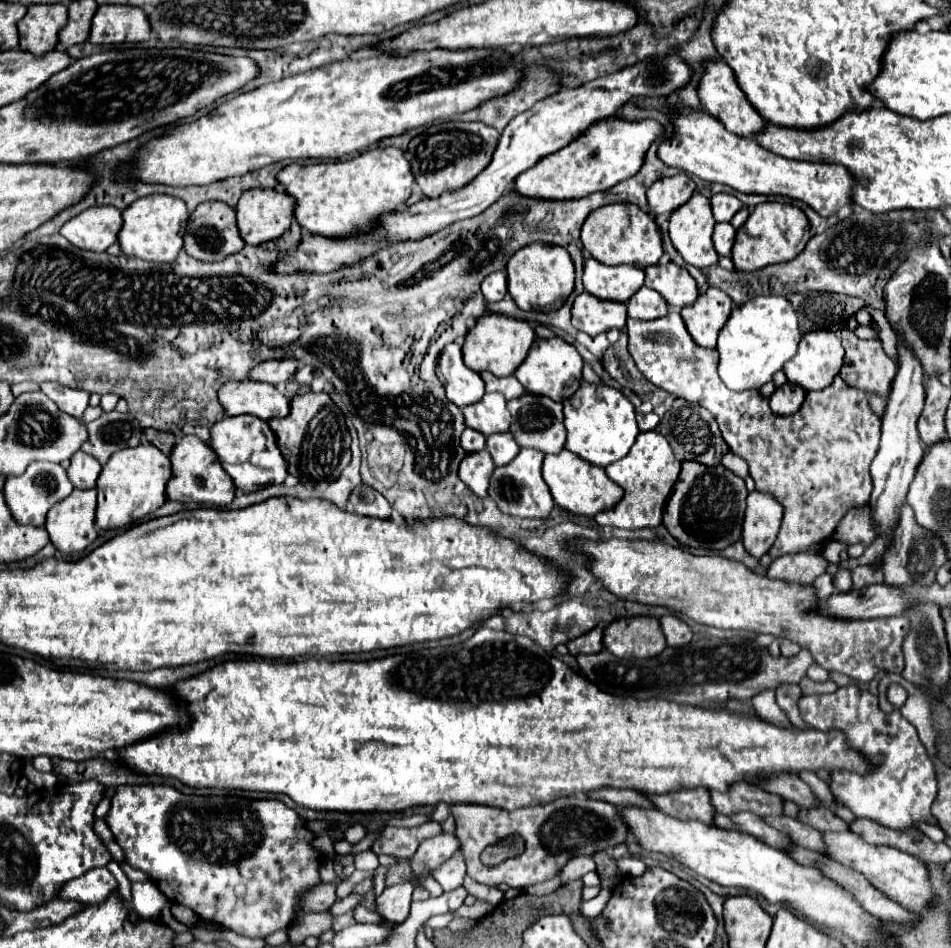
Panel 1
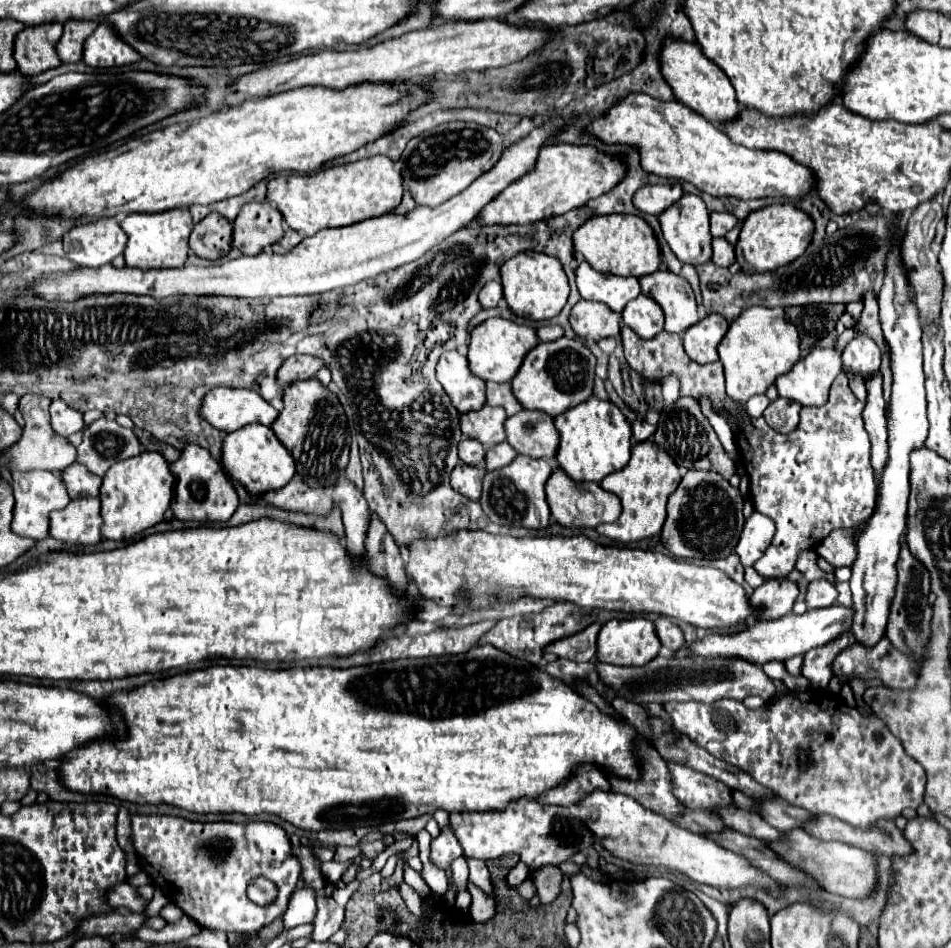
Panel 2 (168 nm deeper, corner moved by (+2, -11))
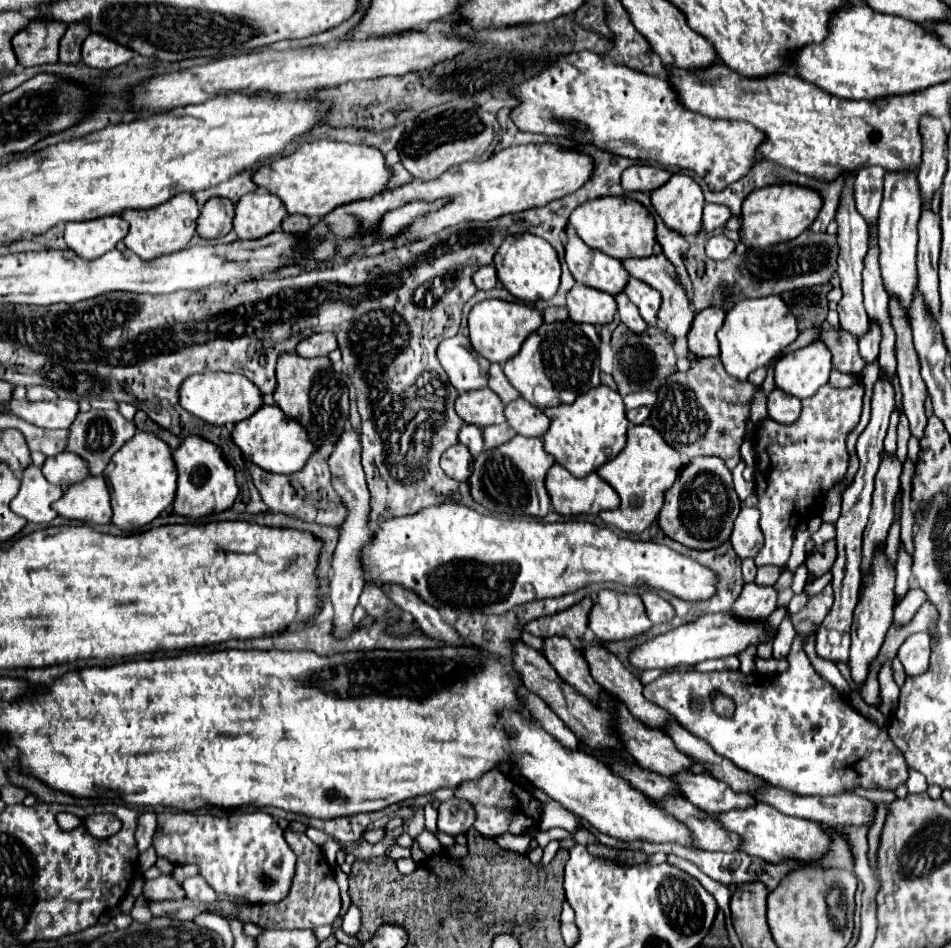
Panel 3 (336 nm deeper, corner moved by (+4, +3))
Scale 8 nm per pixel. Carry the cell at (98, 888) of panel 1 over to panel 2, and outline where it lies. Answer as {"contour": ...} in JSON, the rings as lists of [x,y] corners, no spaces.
{"contour":[[[127,882],[123,884],[117,884],[117,886],[111,886],[107,890],[107,904],[117,910],[121,906],[129,908],[131,912],[143,912],[147,908],[147,900],[143,900],[137,890],[133,890]]]}

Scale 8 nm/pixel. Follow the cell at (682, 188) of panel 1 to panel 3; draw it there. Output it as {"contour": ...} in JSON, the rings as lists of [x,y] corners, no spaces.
{"contour":[[[635,164],[629,166],[623,176],[621,176],[621,186],[631,192],[631,190],[641,190],[641,192],[651,192],[659,186],[663,186],[667,180],[671,178],[671,174],[661,168],[661,166],[653,166],[653,164]]]}

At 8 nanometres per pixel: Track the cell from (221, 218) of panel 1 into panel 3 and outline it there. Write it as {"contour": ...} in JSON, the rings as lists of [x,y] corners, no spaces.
{"contour":[[[211,198],[201,208],[201,214],[197,218],[197,234],[207,240],[223,238],[233,228],[233,216],[235,206],[231,204],[231,200]]]}

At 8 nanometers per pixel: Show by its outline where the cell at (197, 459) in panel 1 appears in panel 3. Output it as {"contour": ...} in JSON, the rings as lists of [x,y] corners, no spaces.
{"contour":[[[187,436],[181,446],[173,452],[177,464],[177,496],[173,502],[175,514],[187,518],[203,518],[209,514],[223,512],[233,506],[237,498],[237,484],[235,484],[235,470],[225,462],[221,448],[213,442],[203,440],[201,436]]]}

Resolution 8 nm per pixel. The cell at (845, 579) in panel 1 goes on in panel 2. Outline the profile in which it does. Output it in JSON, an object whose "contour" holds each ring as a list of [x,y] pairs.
{"contour":[[[813,580],[809,584],[809,590],[807,590],[805,600],[807,600],[807,606],[809,608],[825,608],[825,606],[835,604],[837,590],[827,580]]]}

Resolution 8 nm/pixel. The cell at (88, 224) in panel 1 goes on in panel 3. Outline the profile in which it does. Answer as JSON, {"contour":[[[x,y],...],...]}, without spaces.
{"contour":[[[107,216],[89,222],[65,224],[65,242],[81,258],[95,260],[113,250],[129,232],[129,224],[121,216]]]}

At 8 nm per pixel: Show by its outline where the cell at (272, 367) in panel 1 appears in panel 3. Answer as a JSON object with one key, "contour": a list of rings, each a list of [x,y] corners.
{"contour":[[[319,332],[319,334],[311,334],[309,338],[301,340],[297,344],[297,352],[299,352],[299,356],[315,358],[315,356],[327,356],[337,346],[339,344],[337,344],[335,334],[331,334],[331,332]]]}

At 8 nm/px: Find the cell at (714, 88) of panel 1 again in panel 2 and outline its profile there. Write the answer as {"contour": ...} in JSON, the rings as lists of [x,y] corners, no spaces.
{"contour":[[[667,40],[663,50],[661,50],[661,72],[671,84],[675,96],[679,102],[687,104],[691,110],[701,114],[703,118],[715,122],[715,124],[725,124],[733,122],[739,118],[739,102],[735,98],[735,90],[727,78],[725,72],[719,70],[697,44],[687,44],[681,40]]]}

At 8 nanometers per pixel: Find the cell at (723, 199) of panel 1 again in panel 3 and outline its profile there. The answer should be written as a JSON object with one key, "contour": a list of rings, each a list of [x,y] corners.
{"contour":[[[707,204],[703,208],[703,232],[713,232],[721,226],[725,226],[725,222],[731,218],[731,214],[727,212],[727,208],[719,206],[719,204]]]}

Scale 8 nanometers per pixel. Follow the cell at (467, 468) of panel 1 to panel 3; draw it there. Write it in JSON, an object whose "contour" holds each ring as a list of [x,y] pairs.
{"contour":[[[455,444],[441,456],[441,468],[455,480],[469,480],[471,476],[471,452],[463,444]]]}

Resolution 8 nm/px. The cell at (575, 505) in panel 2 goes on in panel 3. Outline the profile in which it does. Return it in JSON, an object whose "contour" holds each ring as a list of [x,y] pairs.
{"contour":[[[553,464],[545,480],[551,504],[557,514],[599,514],[619,506],[617,492],[595,472],[587,478],[575,478],[563,466]]]}

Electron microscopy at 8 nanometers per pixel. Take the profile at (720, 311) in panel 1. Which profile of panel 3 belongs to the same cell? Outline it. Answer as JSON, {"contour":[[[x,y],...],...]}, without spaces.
{"contour":[[[705,308],[693,320],[693,328],[689,332],[689,350],[699,358],[719,356],[719,342],[715,332],[723,326],[725,312],[721,308]]]}

